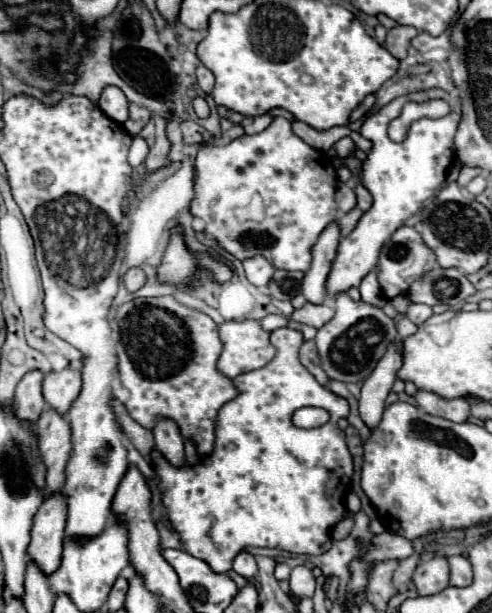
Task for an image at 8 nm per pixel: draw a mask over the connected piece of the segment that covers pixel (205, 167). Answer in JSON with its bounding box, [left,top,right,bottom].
[191,116,339,272]

